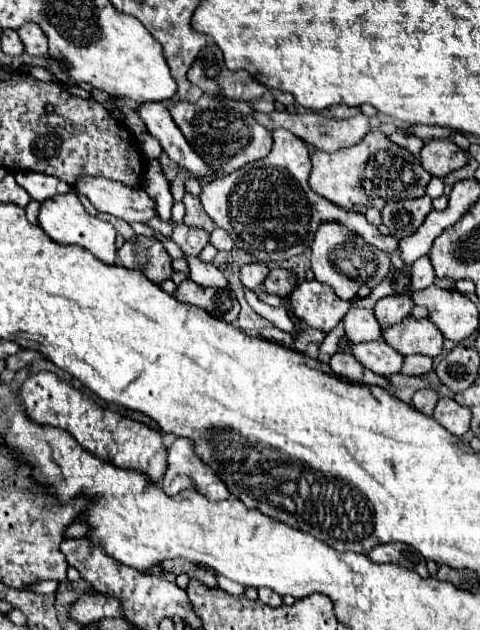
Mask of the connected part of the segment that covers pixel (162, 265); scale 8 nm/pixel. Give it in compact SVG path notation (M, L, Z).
M135 237L125 241L117 251L119 263L127 269L141 271L149 281L161 283L171 277L171 257L165 247L153 237Z

